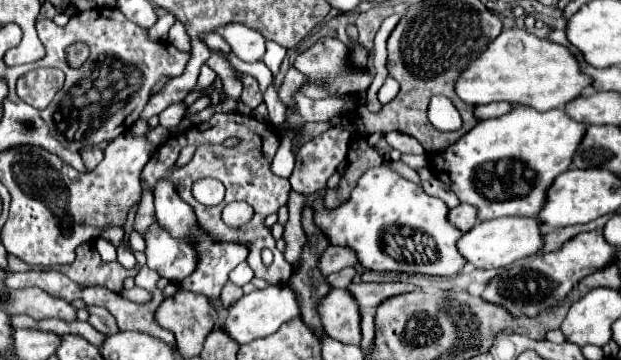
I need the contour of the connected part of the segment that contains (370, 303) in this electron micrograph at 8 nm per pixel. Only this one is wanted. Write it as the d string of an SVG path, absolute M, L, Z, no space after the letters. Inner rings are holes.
M351 283L347 291L353 295L353 299L359 303L360 312L368 313L375 318L377 305L385 301L387 297L407 293L417 289L415 285L409 283ZM405 285L405 289L403 289Z

